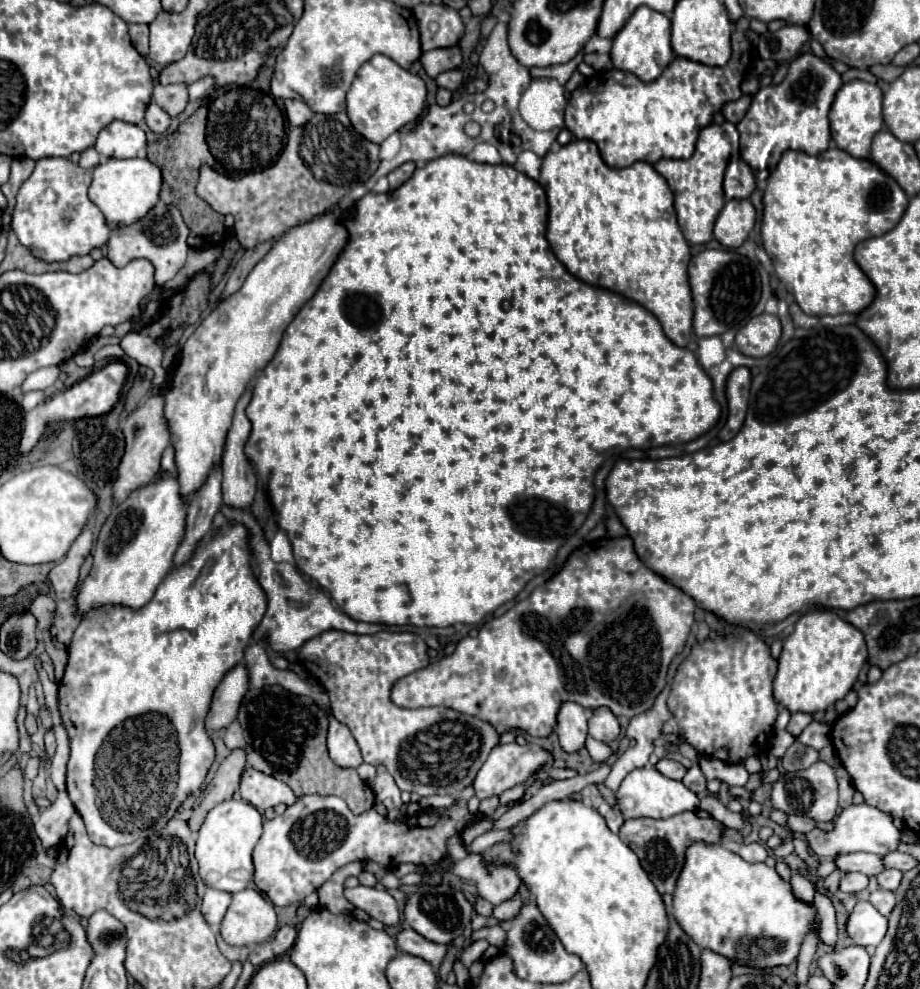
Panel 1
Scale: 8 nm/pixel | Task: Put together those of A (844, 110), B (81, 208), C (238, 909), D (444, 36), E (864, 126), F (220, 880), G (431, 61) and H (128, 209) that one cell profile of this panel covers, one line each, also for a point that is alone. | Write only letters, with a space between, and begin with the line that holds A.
A E
B
C
D
F
G
H

